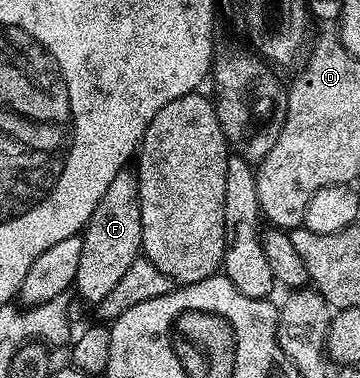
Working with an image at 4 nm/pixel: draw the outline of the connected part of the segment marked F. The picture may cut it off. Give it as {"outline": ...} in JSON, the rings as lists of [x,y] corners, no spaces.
{"outline":[[[120,169],[109,184],[109,189],[105,189],[101,201],[97,201],[97,209],[93,209],[81,232],[81,265],[77,265],[77,277],[73,284],[78,298],[98,305],[102,299],[109,297],[109,293],[117,289],[117,281],[125,277],[129,265],[140,258],[142,249],[139,176],[134,170]]]}

